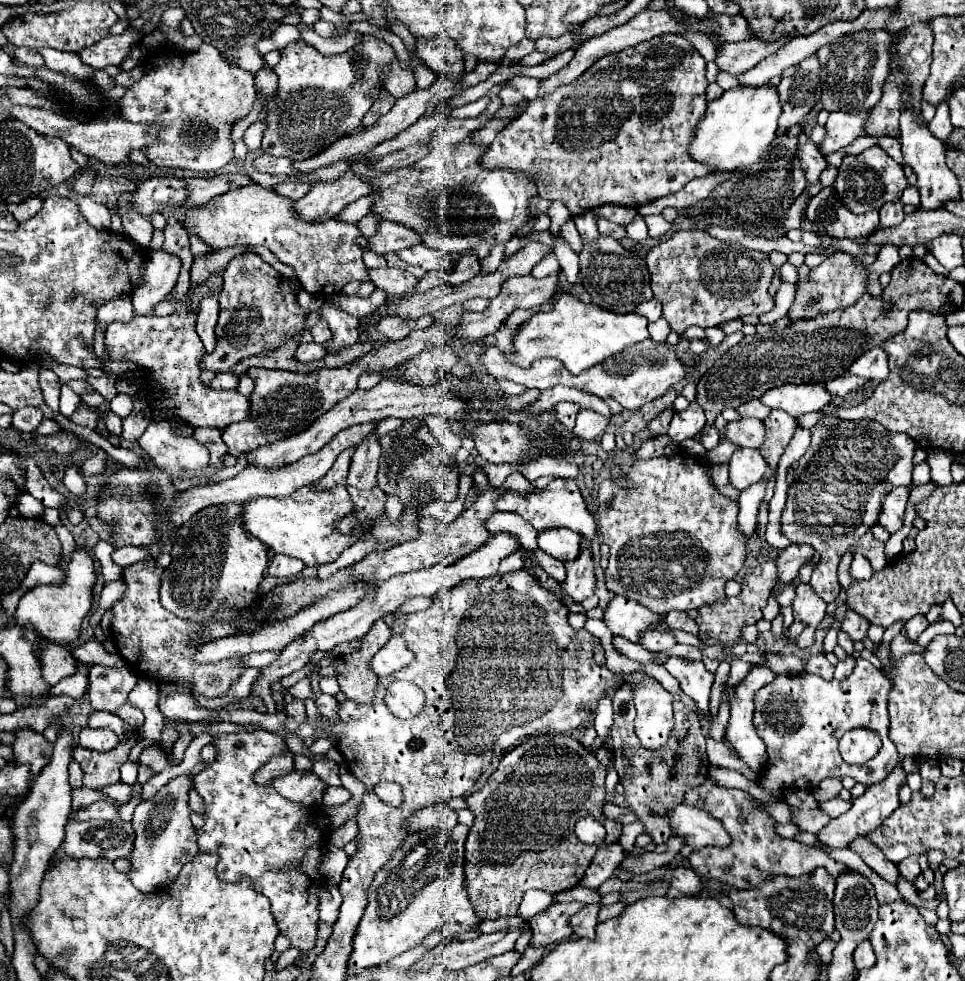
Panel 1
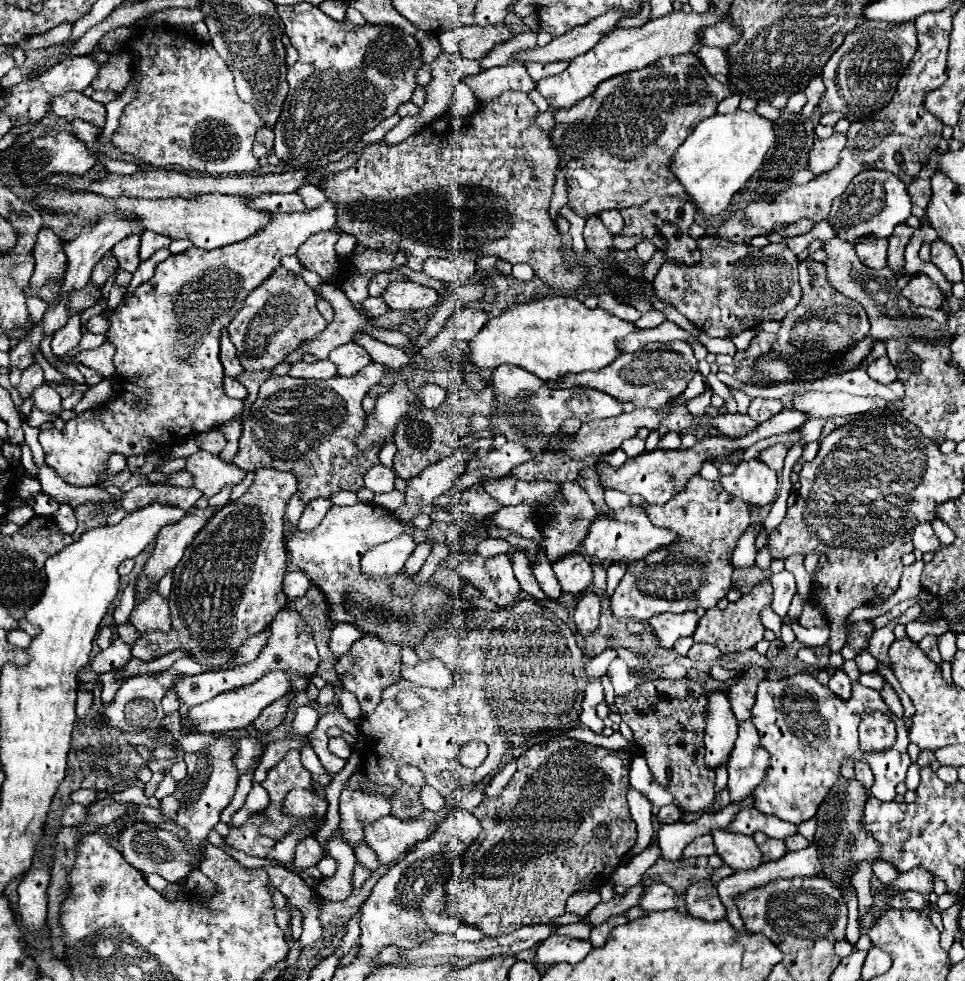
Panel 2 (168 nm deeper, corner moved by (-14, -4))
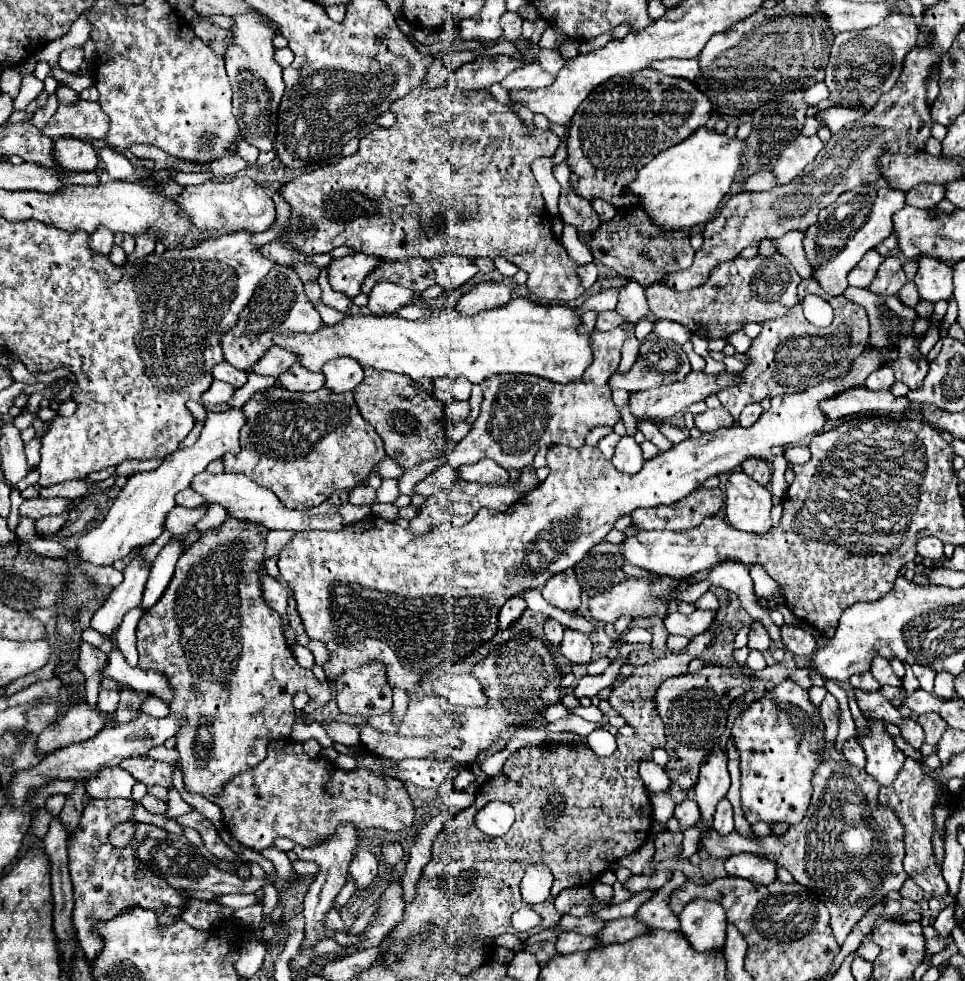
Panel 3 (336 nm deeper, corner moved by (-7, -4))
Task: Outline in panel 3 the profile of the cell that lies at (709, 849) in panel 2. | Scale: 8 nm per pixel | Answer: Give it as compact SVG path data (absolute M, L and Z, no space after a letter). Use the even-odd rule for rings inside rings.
M827 693L821 703L821 717L823 717L823 723L827 725L827 753L819 769L815 771L813 797L805 813L805 819L799 825L791 825L783 837L769 835L763 839L741 837L737 831L729 835L719 835L715 833L715 829L709 829L707 833L703 833L699 847L707 851L711 857L723 857L723 859L735 853L745 853L745 851L757 853L785 867L795 877L797 883L809 887L811 891L819 893L819 897L823 897L831 913L833 935L837 943L843 945L851 927L863 917L863 913L873 903L887 897L889 891L899 891L907 879L907 873L903 869L903 825L899 825L899 819L891 813L891 809L883 809L883 805L879 805L877 801L879 785L875 785L875 781L871 781L871 777L867 777L865 771L849 765L847 759L841 753L837 753L833 747L837 729L839 729L839 713L841 713L839 701L831 693Z

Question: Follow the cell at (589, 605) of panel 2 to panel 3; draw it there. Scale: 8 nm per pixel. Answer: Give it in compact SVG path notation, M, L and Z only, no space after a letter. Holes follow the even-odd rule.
M565 629L565 637L561 641L561 653L573 663L589 663L591 659L591 639L589 635L575 631L575 629Z

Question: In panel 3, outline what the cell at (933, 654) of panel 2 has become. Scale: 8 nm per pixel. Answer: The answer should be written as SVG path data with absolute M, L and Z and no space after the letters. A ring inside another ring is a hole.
M913 665L913 673L921 683L921 689L925 689L927 693L933 693L933 679L935 679L935 671L927 665Z

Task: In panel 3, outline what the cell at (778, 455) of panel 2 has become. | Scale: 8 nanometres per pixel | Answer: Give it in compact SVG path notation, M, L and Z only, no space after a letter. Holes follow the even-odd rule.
M749 457L747 461L741 463L741 469L753 477L759 485L767 485L771 481L771 469L767 465L767 461L763 459L757 459L757 457Z

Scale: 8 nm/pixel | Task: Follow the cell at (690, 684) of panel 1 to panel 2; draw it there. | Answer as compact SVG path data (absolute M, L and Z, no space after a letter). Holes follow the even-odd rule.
M714 691L710 693L710 707L706 717L706 757L704 765L708 769L718 769L720 765L726 765L730 759L730 753L734 749L734 741L738 737L738 725L736 717L730 709L730 701L724 693Z

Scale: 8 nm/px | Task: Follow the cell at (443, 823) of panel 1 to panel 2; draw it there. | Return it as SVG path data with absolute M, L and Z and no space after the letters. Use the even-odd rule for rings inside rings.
M386 815L378 821L364 823L364 839L368 847L376 853L380 865L388 865L408 851L418 841L428 839L436 831L434 821L400 821L392 815Z

